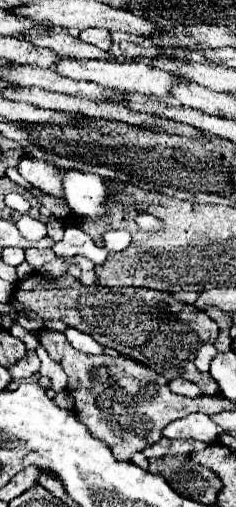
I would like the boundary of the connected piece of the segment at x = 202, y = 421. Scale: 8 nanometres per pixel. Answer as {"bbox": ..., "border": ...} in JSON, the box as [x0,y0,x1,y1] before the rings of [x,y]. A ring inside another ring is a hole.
{"bbox":[164,413,218,443],"border":[[[190,413],[184,419],[176,419],[164,429],[164,437],[178,437],[178,439],[198,439],[206,443],[216,443],[218,439],[218,425],[210,421],[208,415]]]}

